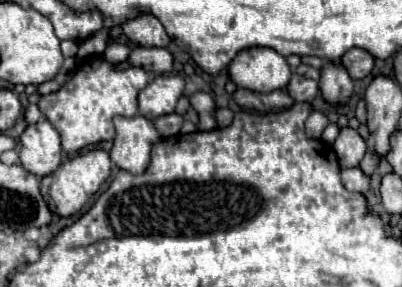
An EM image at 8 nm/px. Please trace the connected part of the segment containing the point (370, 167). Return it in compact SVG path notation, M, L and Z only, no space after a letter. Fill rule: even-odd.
M367 151L363 160L360 162L360 168L366 176L372 176L380 163L380 157L373 152Z

